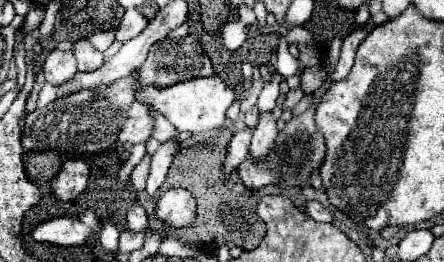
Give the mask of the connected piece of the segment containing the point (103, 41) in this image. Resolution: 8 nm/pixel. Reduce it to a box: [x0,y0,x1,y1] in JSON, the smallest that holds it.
[89,30,115,52]

